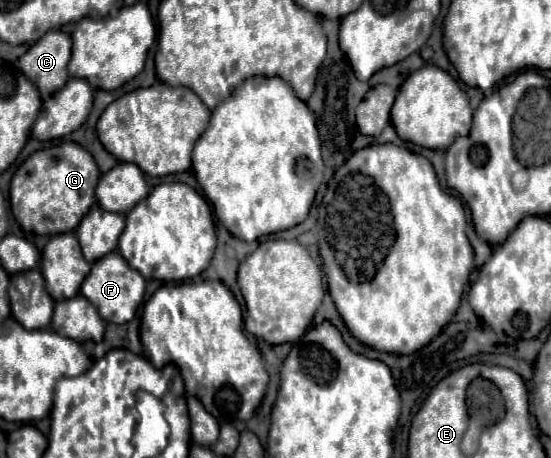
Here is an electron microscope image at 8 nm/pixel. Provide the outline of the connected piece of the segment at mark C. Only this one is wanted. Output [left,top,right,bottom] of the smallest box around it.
[19,30,71,98]

